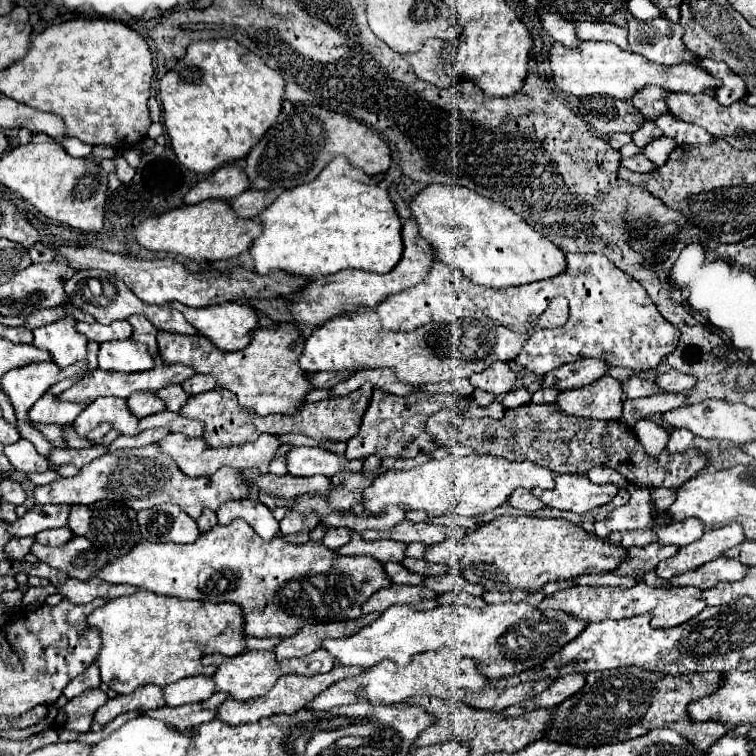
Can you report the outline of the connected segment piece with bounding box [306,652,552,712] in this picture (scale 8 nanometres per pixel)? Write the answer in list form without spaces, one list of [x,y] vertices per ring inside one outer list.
[[[424,652],[424,654],[416,654],[412,658],[412,662],[406,664],[406,666],[398,666],[392,660],[382,660],[376,666],[368,668],[366,672],[362,672],[358,676],[350,676],[350,678],[338,680],[336,684],[328,686],[324,692],[320,692],[316,698],[312,698],[306,704],[306,708],[308,710],[328,710],[328,708],[334,708],[334,706],[356,702],[356,696],[366,698],[374,706],[378,706],[378,704],[396,704],[396,702],[402,702],[410,696],[434,696],[434,698],[450,698],[454,702],[464,702],[464,704],[470,704],[478,710],[500,712],[506,706],[512,706],[512,704],[518,704],[526,698],[536,696],[538,692],[548,688],[550,682],[552,682],[552,680],[536,680],[536,682],[518,684],[514,688],[496,690],[496,688],[489,685],[487,678],[482,678],[482,676],[478,678],[475,670],[478,669],[478,662],[473,658],[469,659],[466,662],[450,664],[448,660],[442,658],[440,652]]]

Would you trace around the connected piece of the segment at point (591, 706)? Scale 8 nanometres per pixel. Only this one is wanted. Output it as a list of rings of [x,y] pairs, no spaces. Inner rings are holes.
[[[616,668],[608,672],[592,672],[586,684],[568,700],[550,710],[550,724],[544,730],[544,740],[572,744],[580,748],[596,748],[646,736],[656,728],[674,728],[698,750],[708,750],[724,732],[718,722],[692,724],[686,712],[688,702],[712,694],[718,686],[718,672],[704,672],[696,676],[652,676],[640,668]]]

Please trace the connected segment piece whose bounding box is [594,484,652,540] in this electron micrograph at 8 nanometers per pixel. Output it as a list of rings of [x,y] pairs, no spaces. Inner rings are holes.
[[[634,484],[628,486],[630,490],[630,502],[626,506],[620,506],[608,516],[606,520],[594,522],[594,534],[598,538],[606,538],[612,532],[624,532],[624,530],[642,530],[652,524],[652,512],[650,512],[650,490],[638,488]]]

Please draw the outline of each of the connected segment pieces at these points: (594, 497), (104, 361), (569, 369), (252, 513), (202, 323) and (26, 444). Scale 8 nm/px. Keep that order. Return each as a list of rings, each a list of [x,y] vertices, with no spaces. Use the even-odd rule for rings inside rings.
[[[558,474],[556,486],[552,490],[536,490],[536,498],[550,508],[558,510],[570,510],[584,514],[592,508],[608,504],[618,488],[612,484],[592,484],[588,476],[576,476],[576,474]]]
[[[132,340],[104,342],[98,352],[100,370],[108,372],[146,372],[154,368],[152,356],[142,344],[132,344]]]
[[[592,358],[564,364],[562,368],[542,376],[542,388],[554,388],[558,392],[582,388],[584,384],[590,384],[592,380],[604,376],[606,368],[608,368],[606,364],[600,364],[600,360],[592,360]]]
[[[244,498],[244,500],[234,500],[234,502],[228,502],[224,506],[218,508],[218,522],[220,524],[230,524],[232,520],[236,518],[242,518],[246,520],[252,530],[262,538],[262,540],[272,540],[278,536],[278,522],[276,518],[272,516],[272,512],[258,500],[254,498]]]
[[[170,302],[168,306],[180,310],[184,318],[222,352],[242,350],[250,342],[250,334],[258,322],[256,312],[238,302],[206,308],[190,308],[180,302]]]
[[[20,438],[16,444],[4,448],[10,464],[20,472],[44,472],[48,464],[44,464],[44,456],[40,456],[30,440]]]

